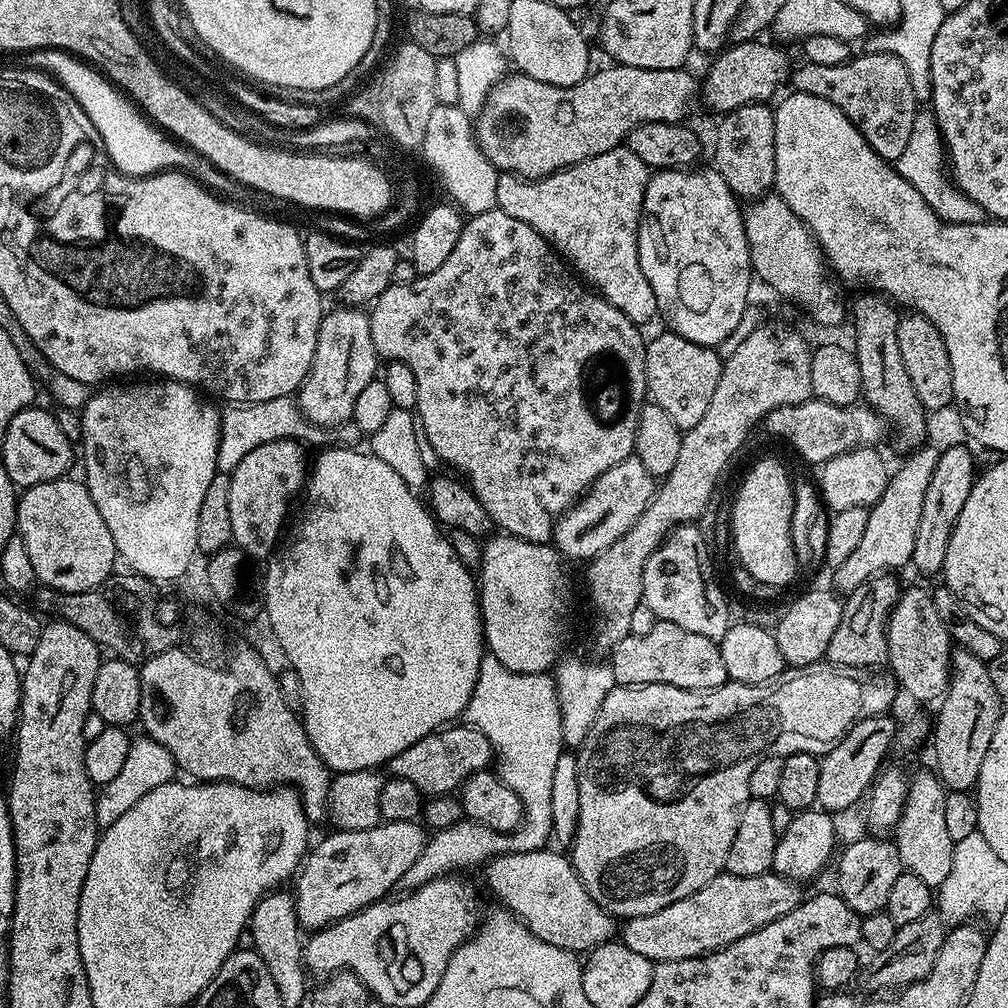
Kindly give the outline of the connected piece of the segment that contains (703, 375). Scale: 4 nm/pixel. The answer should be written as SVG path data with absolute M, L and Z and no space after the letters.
M664 330L661 336L647 341L646 382L651 403L662 406L666 414L681 428L687 430L698 426L710 401L714 398L714 389L718 386L718 378L724 369L724 360L715 347L698 342L690 342L676 332Z

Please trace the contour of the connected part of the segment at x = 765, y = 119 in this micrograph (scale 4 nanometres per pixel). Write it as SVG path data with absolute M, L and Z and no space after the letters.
M767 103L738 106L738 110L723 113L719 117L720 125L716 128L714 167L722 174L722 178L726 178L726 186L730 186L733 194L744 202L751 202L765 195L776 183L776 139L774 138L776 114L771 107L769 109L768 107Z

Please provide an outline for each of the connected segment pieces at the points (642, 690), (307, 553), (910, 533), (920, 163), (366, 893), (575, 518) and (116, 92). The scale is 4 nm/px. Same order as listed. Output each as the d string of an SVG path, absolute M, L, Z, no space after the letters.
M821 662L811 664L805 668L792 668L785 671L783 674L776 676L770 682L765 684L738 684L729 682L711 688L705 692L695 692L694 690L682 690L678 686L666 686L665 684L643 684L642 686L634 686L633 688L614 687L606 694L605 700L600 704L600 709L597 712L597 717L594 718L593 724L589 728L589 732L585 736L583 744L580 745L575 753L576 765L578 766L578 830L576 838L570 845L570 859L572 865L576 867L576 873L579 874L583 884L586 882L594 882L596 886L596 876L602 876L602 884L604 884L604 896L606 894L624 894L624 882L640 882L640 876L676 876L676 870L686 870L686 854L702 854L702 848L726 848L730 846L730 842L734 842L734 834L738 830L738 822L740 821L740 810L748 803L750 797L750 774L754 774L754 767L758 766L758 762L762 762L771 756L784 757L784 744L788 744L788 736L816 736L816 740L832 740L832 736L843 738L848 731L851 730L854 724L857 724L864 716L882 716L889 711L888 707L892 704L892 699L898 696L898 685L891 675L885 674L880 676L879 671L869 670L866 668L855 668L854 666L842 666L841 664L833 664L831 662Z
M328 448L320 457L313 459L310 464L310 475L306 485L306 491L303 493L304 513L300 516L300 521L296 524L296 529L292 532L292 537L267 561L268 569L264 572L264 608L268 611L268 624L272 627L272 632L276 635L276 640L280 643L280 648L284 651L284 656L288 659L287 667L297 672L298 678L301 679L301 690L303 704L302 723L308 740L312 744L313 750L320 755L321 760L333 773L341 773L348 771L362 771L364 769L379 769L381 766L387 765L390 758L394 758L394 754L402 754L402 750L406 750L406 746L414 746L414 742L418 742L422 738L426 738L431 732L435 732L445 726L451 725L455 716L460 716L468 708L468 703L474 700L477 695L477 684L480 676L480 666L484 662L486 655L486 645L484 643L484 619L480 617L480 593L478 591L478 580L474 575L473 569L464 565L458 554L455 553L451 546L449 537L442 531L441 525L435 516L426 507L425 501L420 500L419 495L415 491L408 488L406 482L402 480L388 466L382 462L381 458L369 454L367 451L355 452L352 448Z
M921 446L909 451L900 469L888 477L888 485L878 502L868 509L866 530L857 548L846 557L846 562L832 573L831 587L837 593L847 594L858 590L871 576L891 573L892 568L907 565L914 554L914 534L918 534L918 518L922 518L922 498L930 486L930 474L938 466L941 451L931 446Z
M928 110L917 111L914 127L910 129L910 139L906 141L906 150L902 150L900 157L894 161L896 171L926 198L926 202L936 212L937 217L947 220L950 224L982 224L986 217L982 206L978 206L966 194L961 192L950 179L949 169L946 167L946 149L944 139L935 115Z
M407 820L393 824L381 822L375 828L353 832L330 831L332 833L317 848L315 845L307 853L295 877L294 901L299 927L317 930L336 925L347 921L347 916L355 917L364 908L385 899L422 854L426 832L418 825Z
M633 454L627 456L618 466L610 466L606 474L602 474L595 480L588 491L572 505L567 508L559 518L552 531L551 543L554 545L561 557L572 560L581 560L587 562L593 560L602 550L614 546L634 522L646 510L652 497L656 495L658 484L646 470L646 466L640 461L639 456Z
M32 49L21 53L20 60L32 70L46 70L57 83L63 85L71 96L81 106L85 119L98 130L106 150L111 158L111 165L117 171L129 176L155 175L162 171L180 171L189 175L197 183L214 192L221 192L227 199L244 208L250 213L272 216L277 212L277 199L266 191L243 184L225 175L199 152L193 151L187 145L179 144L156 127L140 110L139 107L122 93L108 78L63 49Z

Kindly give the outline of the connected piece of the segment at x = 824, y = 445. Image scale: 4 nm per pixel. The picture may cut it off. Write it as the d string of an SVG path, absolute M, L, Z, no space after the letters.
M815 398L774 410L764 419L763 427L769 428L776 436L784 436L785 442L813 466L825 464L830 458L838 458L838 454L846 454L852 448L879 445L884 428L886 432L885 420L863 403L843 408Z

